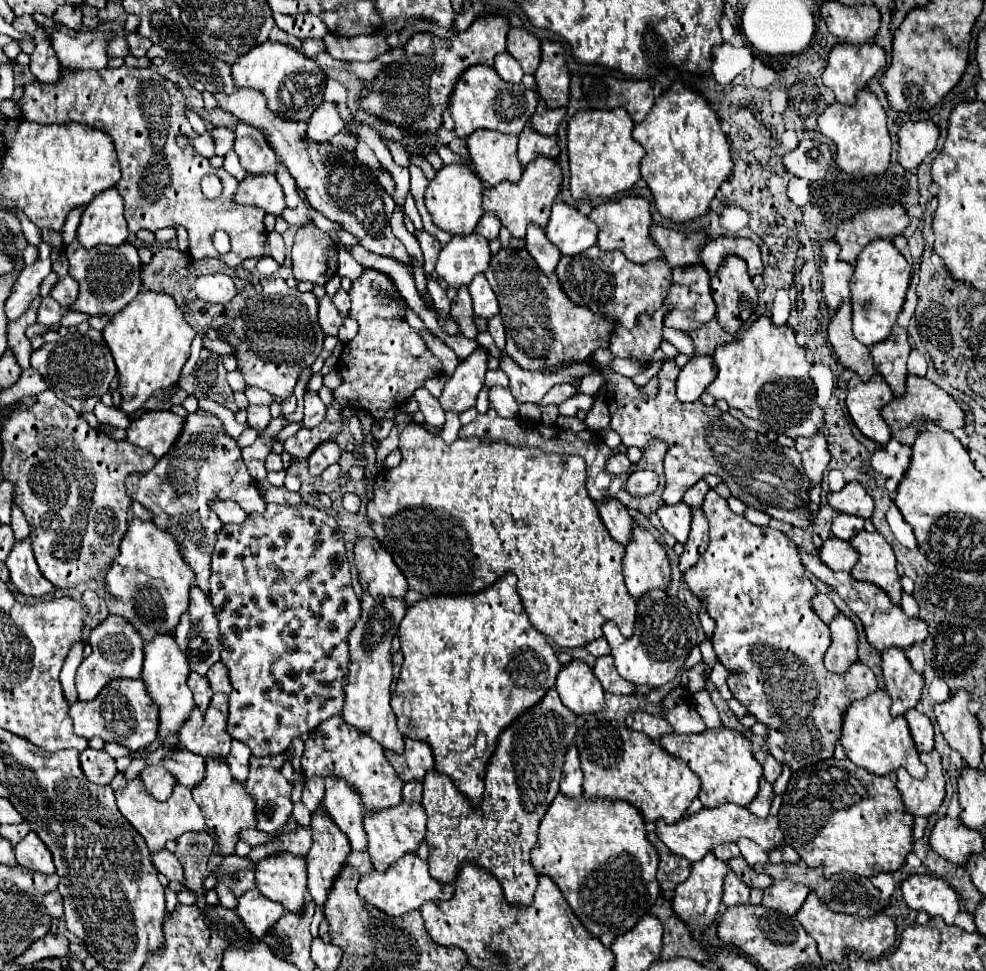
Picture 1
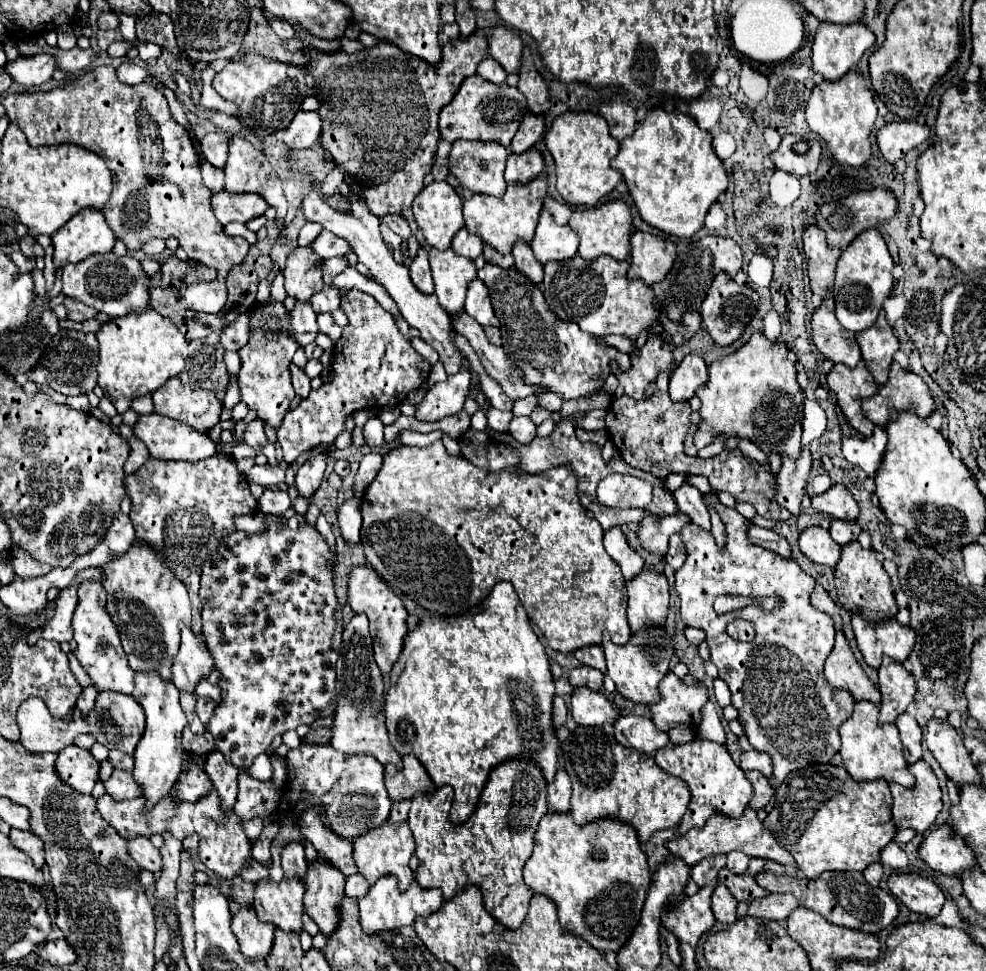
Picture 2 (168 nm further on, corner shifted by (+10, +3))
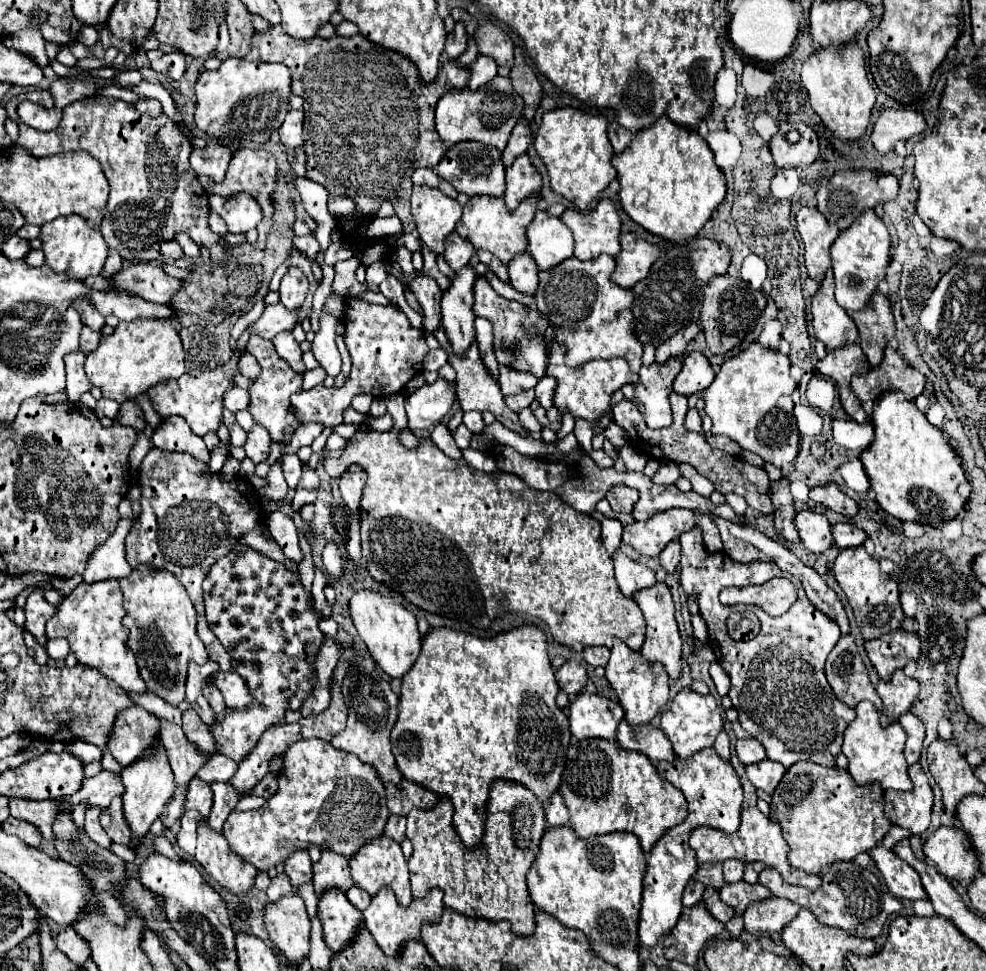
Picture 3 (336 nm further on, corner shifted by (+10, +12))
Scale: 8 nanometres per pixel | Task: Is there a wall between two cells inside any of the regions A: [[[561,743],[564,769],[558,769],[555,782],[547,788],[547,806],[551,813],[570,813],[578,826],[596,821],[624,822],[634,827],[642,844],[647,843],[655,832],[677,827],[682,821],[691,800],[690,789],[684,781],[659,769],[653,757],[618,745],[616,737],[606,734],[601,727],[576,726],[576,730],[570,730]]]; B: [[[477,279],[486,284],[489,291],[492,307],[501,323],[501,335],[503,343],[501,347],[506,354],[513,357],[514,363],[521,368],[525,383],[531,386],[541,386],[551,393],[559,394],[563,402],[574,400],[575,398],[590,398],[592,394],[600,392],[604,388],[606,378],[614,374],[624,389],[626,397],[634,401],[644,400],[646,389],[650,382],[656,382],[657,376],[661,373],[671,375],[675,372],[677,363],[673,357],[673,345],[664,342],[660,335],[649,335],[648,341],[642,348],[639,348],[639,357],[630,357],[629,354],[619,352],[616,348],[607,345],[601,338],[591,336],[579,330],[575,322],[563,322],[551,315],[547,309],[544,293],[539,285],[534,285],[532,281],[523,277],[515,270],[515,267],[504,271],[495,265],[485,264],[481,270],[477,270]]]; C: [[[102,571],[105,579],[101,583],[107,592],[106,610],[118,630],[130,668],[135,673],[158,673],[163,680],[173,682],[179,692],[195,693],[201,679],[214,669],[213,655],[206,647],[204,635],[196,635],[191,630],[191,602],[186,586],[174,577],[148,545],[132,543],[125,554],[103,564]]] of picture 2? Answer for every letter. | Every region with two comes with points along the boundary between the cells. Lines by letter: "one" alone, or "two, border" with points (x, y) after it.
A: two, border (564, 769), (570, 781), (569, 812)
B: two, border (631, 357), (628, 369), (620, 370), (614, 363), (611, 366), (613, 372)
C: two, border (190, 627), (182, 623), (178, 627), (180, 642), (172, 665), (173, 681)

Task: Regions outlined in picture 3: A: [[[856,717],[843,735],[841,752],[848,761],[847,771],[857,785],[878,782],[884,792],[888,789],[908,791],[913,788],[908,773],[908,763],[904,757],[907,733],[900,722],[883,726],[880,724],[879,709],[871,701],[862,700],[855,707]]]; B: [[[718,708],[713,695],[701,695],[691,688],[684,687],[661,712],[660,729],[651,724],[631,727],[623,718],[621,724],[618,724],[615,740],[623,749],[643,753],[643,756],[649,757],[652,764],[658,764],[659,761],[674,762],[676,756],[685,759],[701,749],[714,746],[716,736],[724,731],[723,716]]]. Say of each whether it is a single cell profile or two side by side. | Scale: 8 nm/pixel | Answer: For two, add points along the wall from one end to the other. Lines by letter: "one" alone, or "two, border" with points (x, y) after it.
A: one
B: two, border (660, 728), (669, 740), (675, 756)

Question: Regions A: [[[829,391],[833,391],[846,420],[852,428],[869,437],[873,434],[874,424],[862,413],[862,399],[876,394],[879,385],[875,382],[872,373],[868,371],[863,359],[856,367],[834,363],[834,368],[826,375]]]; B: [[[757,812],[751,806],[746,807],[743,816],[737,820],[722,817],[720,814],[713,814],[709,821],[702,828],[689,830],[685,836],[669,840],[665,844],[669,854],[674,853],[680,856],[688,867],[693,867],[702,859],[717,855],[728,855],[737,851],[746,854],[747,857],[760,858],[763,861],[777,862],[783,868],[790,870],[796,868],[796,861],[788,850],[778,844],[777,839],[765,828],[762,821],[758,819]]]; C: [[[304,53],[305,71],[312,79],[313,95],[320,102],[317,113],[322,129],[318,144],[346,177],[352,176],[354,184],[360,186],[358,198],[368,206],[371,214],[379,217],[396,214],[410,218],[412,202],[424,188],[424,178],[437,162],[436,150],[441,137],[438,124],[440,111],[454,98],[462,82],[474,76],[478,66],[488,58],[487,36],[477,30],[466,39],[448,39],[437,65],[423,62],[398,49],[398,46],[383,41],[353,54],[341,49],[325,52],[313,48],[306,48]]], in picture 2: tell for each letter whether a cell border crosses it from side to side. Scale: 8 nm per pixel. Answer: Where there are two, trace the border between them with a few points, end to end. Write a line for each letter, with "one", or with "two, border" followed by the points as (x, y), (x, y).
A: one
B: one
C: one

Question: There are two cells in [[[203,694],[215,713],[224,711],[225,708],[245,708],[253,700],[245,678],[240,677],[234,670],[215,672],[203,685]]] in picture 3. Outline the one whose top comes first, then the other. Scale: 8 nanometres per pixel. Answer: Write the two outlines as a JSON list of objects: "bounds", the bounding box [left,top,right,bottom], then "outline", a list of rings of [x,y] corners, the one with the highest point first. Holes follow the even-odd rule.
[{"bounds":[209,670,253,709],"outline":[[[219,670],[213,674],[209,680],[209,685],[220,691],[227,709],[242,709],[248,706],[253,700],[250,695],[245,678],[240,677],[239,673],[223,672]]]},{"bounds":[203,681,225,712],"outline":[[[209,681],[205,682],[203,685],[203,694],[206,702],[210,704],[210,707],[213,709],[213,712],[221,712],[225,709],[225,701],[216,688],[209,685]]]}]

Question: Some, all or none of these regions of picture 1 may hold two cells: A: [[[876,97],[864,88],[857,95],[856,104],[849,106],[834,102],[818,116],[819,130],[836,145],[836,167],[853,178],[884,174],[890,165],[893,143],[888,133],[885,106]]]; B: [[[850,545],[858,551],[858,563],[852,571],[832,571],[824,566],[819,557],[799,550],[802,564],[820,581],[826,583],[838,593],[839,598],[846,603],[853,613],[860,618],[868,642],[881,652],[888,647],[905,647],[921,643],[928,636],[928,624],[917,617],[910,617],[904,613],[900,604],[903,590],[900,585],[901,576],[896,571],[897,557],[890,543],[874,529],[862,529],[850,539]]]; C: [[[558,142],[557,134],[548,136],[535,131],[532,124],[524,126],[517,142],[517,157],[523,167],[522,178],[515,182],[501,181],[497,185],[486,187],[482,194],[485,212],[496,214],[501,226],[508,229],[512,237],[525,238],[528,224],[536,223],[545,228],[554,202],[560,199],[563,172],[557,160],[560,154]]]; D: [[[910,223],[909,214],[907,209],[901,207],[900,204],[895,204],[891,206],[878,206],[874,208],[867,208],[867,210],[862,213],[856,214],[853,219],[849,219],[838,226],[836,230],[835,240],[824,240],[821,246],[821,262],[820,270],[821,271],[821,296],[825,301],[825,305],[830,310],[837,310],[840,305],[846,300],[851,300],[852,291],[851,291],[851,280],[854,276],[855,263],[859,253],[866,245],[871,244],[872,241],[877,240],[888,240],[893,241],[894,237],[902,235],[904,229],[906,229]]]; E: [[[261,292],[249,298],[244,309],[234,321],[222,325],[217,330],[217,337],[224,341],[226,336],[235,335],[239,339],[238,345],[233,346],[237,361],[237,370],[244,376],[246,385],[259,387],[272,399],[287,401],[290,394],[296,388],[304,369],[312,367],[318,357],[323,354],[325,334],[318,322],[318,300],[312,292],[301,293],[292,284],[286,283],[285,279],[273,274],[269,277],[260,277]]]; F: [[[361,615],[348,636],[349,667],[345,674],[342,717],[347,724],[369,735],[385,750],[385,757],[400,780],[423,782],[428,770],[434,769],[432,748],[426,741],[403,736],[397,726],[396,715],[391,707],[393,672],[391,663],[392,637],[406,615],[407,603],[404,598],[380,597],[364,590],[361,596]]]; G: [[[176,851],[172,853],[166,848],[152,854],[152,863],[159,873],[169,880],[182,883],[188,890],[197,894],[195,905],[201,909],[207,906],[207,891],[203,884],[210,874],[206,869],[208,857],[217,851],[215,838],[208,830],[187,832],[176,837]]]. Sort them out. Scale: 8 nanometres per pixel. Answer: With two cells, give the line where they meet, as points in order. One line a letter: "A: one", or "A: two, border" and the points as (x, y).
A: one
B: two, border (850, 573), (857, 580), (876, 584), (898, 604)
C: two, border (556, 159), (552, 156), (538, 155), (524, 168)
D: two, border (835, 240), (840, 247), (838, 257), (854, 266)
E: one
F: two, border (404, 736), (404, 745), (401, 752), (385, 750)
G: two, border (175, 853), (175, 857), (184, 871), (185, 880), (183, 884)

